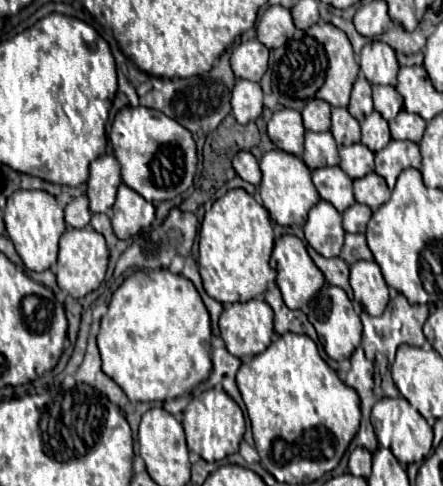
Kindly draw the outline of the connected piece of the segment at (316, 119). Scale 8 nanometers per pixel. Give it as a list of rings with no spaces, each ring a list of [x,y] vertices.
[[[313,99],[303,109],[303,125],[307,131],[329,131],[331,129],[331,107],[321,101]]]

